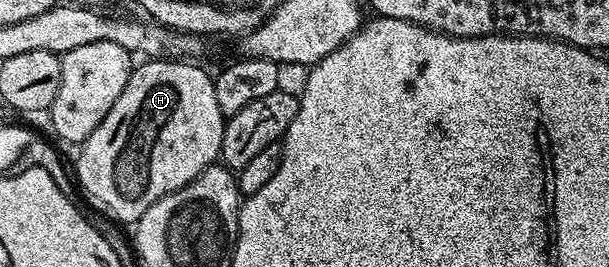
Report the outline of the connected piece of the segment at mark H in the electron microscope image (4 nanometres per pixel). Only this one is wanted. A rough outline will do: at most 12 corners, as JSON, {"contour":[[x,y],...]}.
{"contour":[[143,60],[78,147],[78,189],[134,224],[221,158],[214,77]]}

